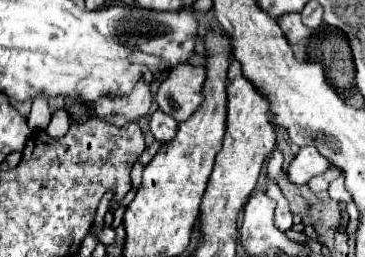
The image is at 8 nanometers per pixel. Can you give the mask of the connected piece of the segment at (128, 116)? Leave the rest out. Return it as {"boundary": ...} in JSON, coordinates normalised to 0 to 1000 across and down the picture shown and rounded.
{"boundary":[[[384,319],[384,335],[367,335],[356,374],[279,381],[252,420],[274,467],[285,459],[307,490],[340,490],[351,475],[378,475],[389,451],[400,451],[411,397],[416,397],[411,335],[395,335],[395,319]]]}

